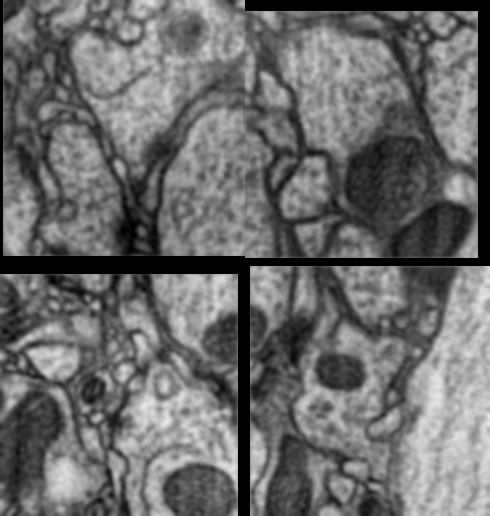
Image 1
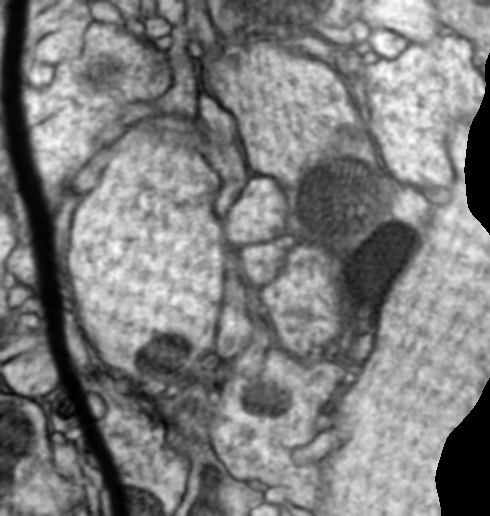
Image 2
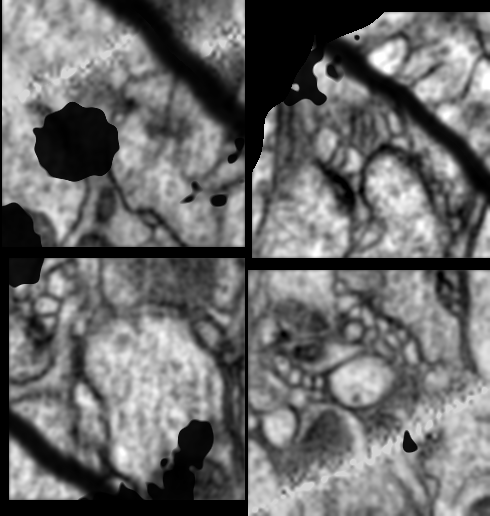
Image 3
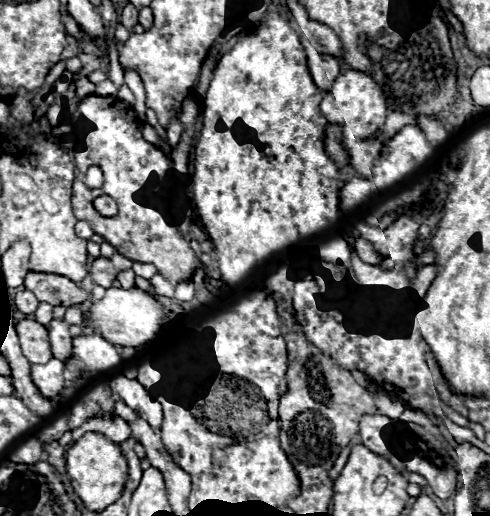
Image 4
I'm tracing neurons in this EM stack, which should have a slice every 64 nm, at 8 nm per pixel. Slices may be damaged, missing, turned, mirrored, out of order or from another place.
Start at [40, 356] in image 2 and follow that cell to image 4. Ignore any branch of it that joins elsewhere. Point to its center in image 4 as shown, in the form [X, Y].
[130, 316]

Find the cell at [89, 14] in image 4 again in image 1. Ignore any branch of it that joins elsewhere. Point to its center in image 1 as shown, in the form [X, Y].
[199, 36]

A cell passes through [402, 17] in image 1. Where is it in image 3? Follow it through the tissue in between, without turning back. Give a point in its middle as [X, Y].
[223, 319]

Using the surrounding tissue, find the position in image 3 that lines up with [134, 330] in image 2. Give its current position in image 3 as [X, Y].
[23, 58]

